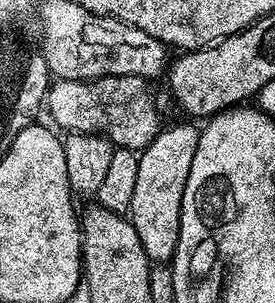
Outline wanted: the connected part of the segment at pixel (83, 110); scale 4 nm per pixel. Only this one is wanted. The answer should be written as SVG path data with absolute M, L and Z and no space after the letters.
M106 76L87 80L62 78L49 85L46 114L52 117L53 127L68 134L106 136L113 147L139 152L148 147L150 140L154 140L158 129L156 98L148 86L151 86L149 79L138 76Z

